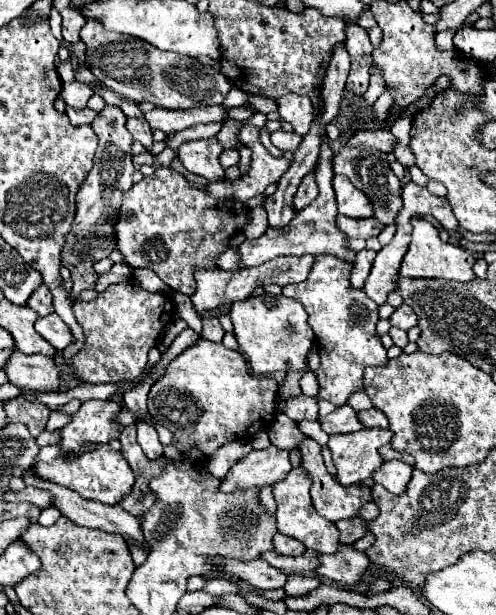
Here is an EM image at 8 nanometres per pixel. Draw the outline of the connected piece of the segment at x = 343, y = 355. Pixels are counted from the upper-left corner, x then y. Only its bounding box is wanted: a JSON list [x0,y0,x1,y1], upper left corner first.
[282,255,388,405]

